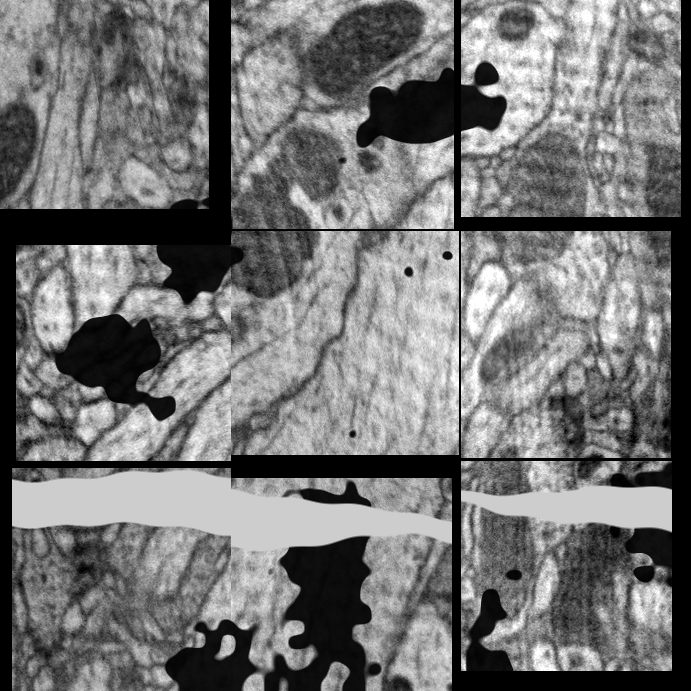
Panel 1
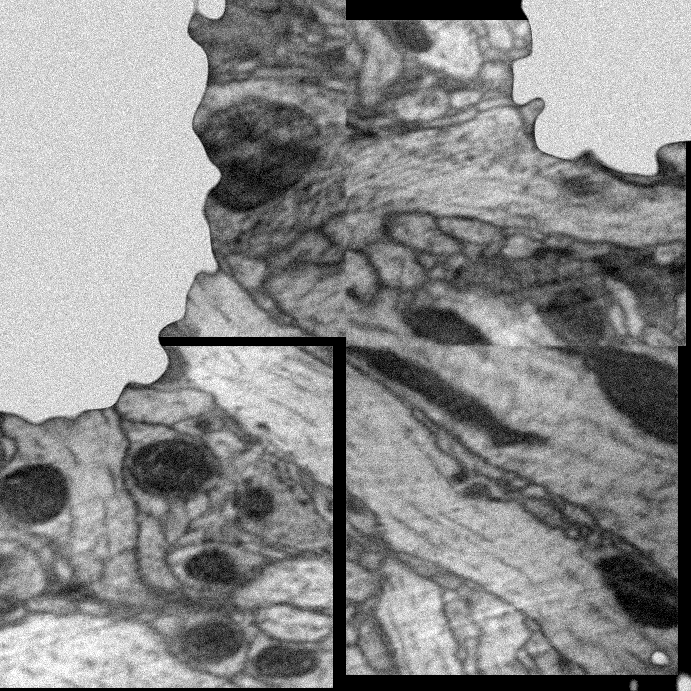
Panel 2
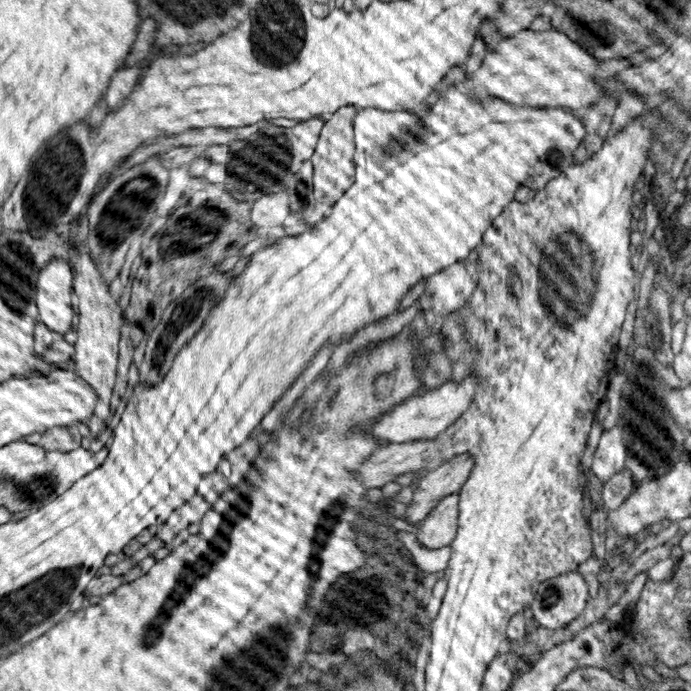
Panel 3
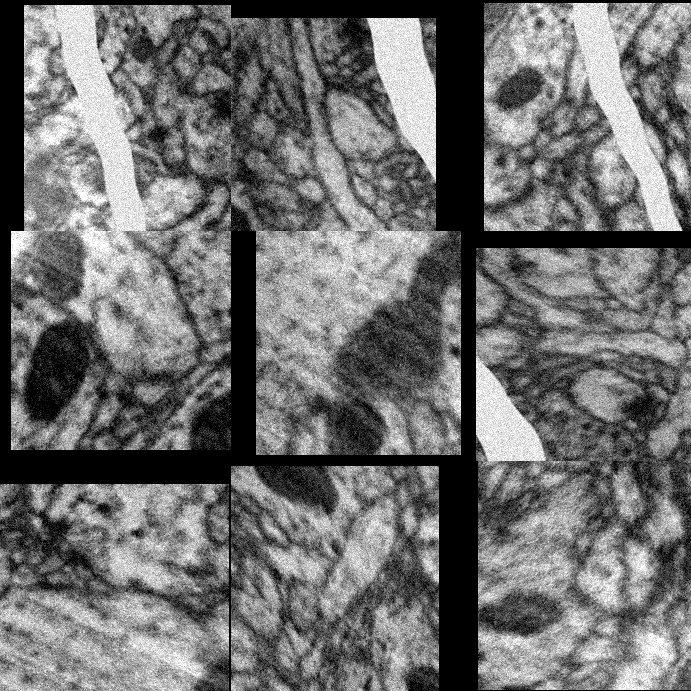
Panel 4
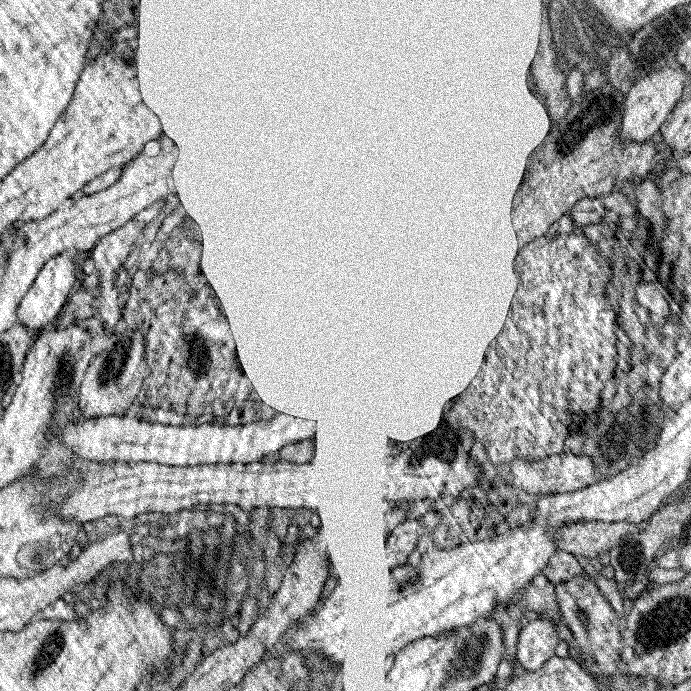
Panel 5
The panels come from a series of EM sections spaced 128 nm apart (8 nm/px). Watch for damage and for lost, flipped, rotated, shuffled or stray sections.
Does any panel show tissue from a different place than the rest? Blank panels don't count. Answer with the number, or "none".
4

